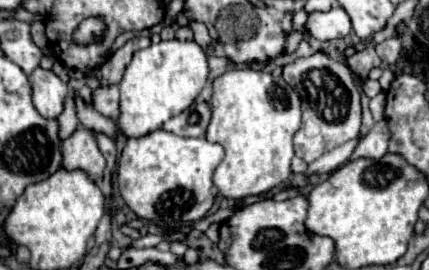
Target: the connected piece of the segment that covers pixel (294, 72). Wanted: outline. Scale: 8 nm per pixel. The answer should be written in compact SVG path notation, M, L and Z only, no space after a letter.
M316 53L284 65L282 77L288 85L294 85L294 91L302 99L302 127L294 135L294 151L300 159L310 163L328 147L338 147L344 141L358 137L362 121L360 91L356 89L346 63L332 61L326 53Z

